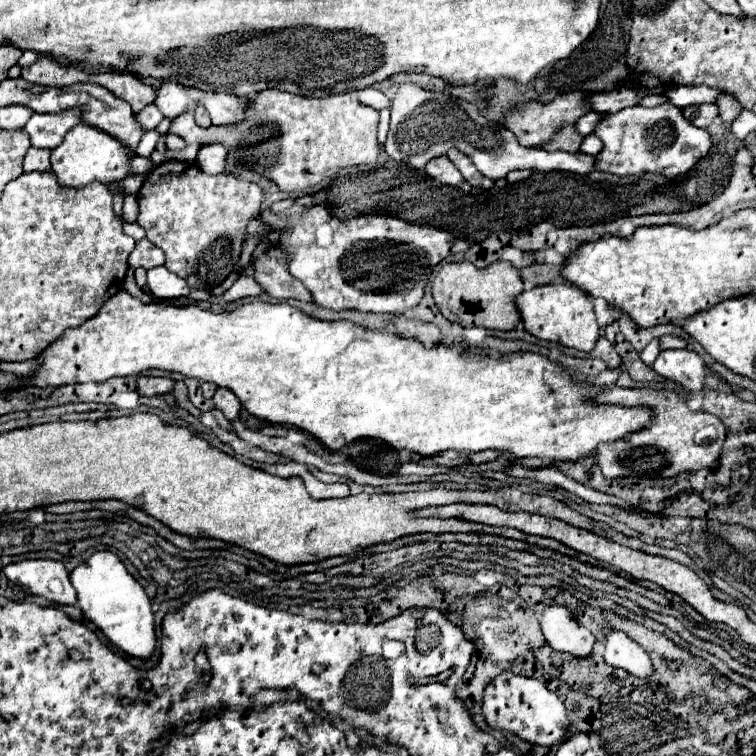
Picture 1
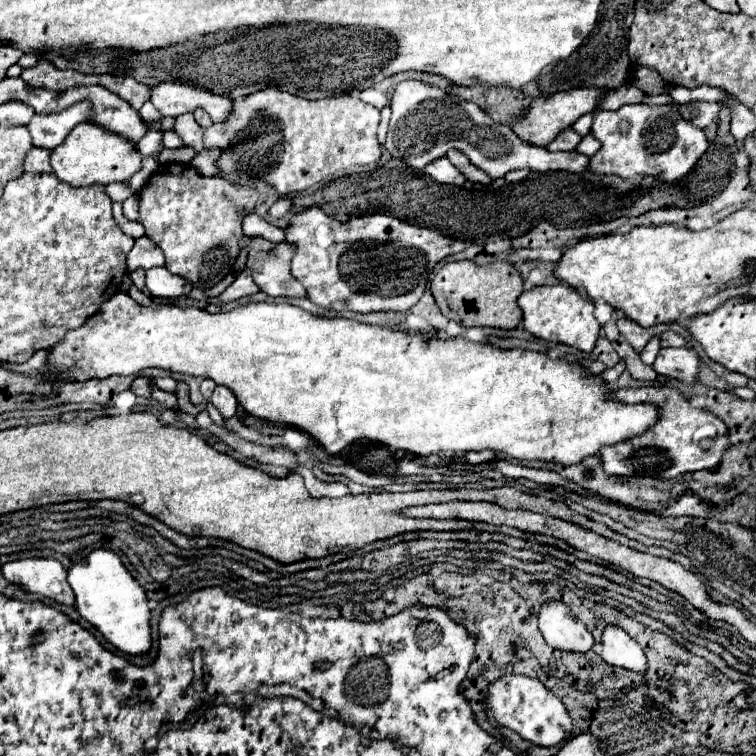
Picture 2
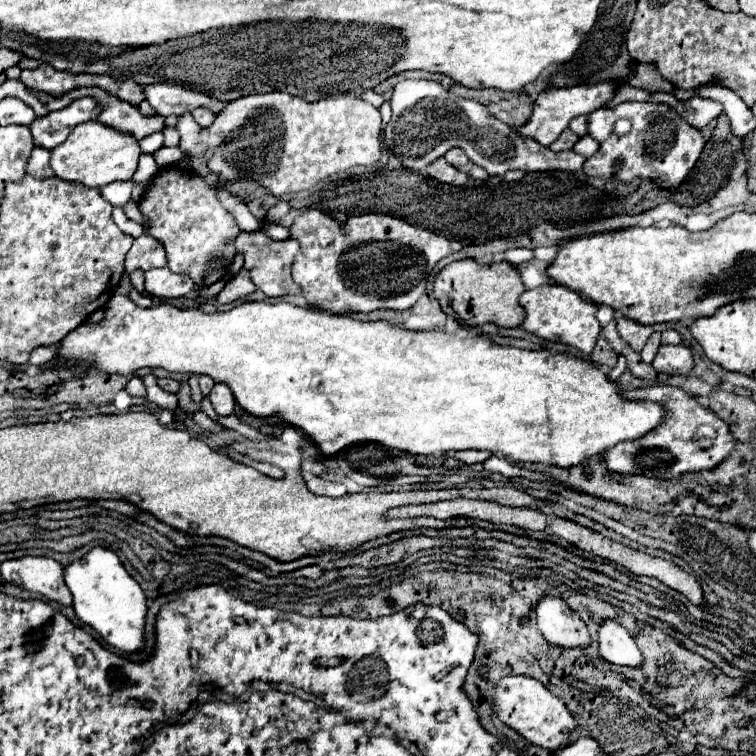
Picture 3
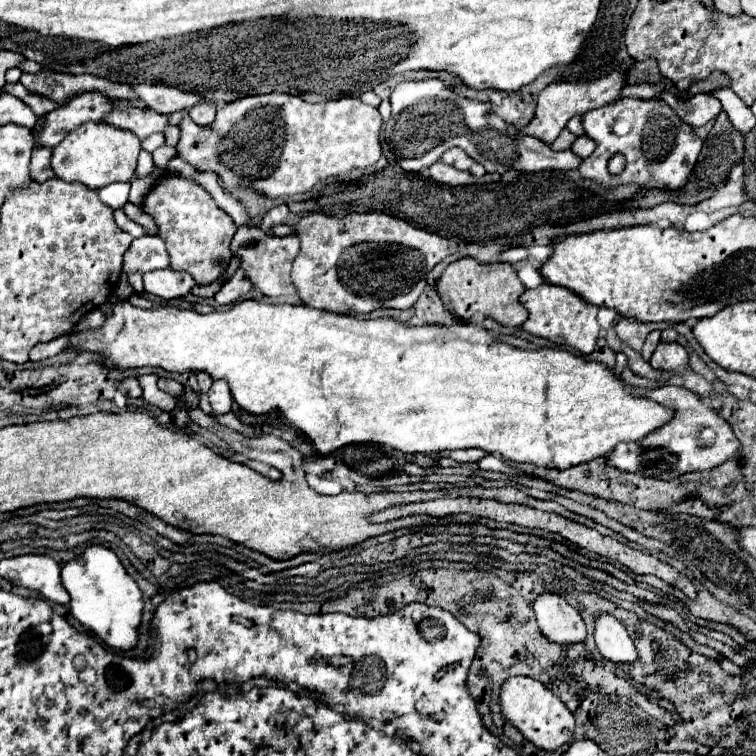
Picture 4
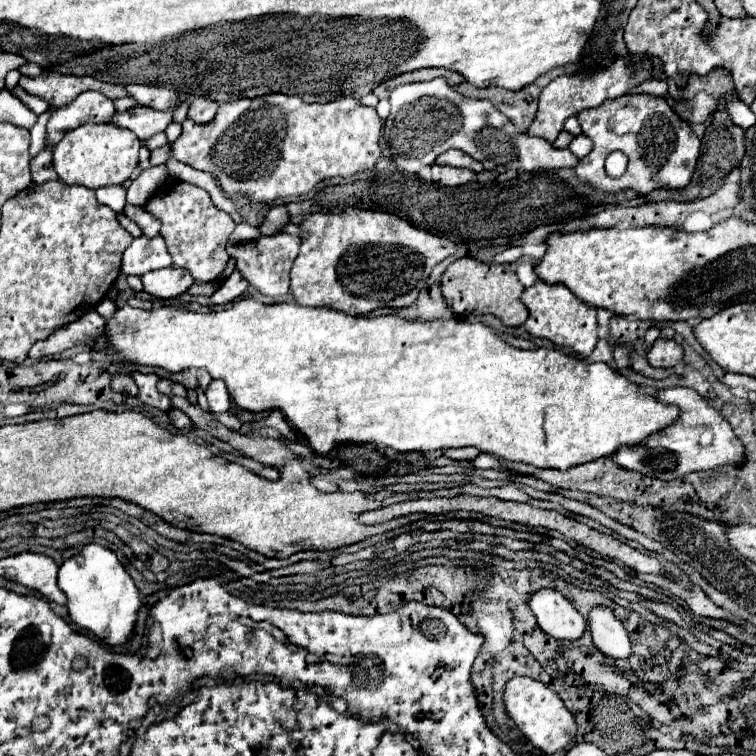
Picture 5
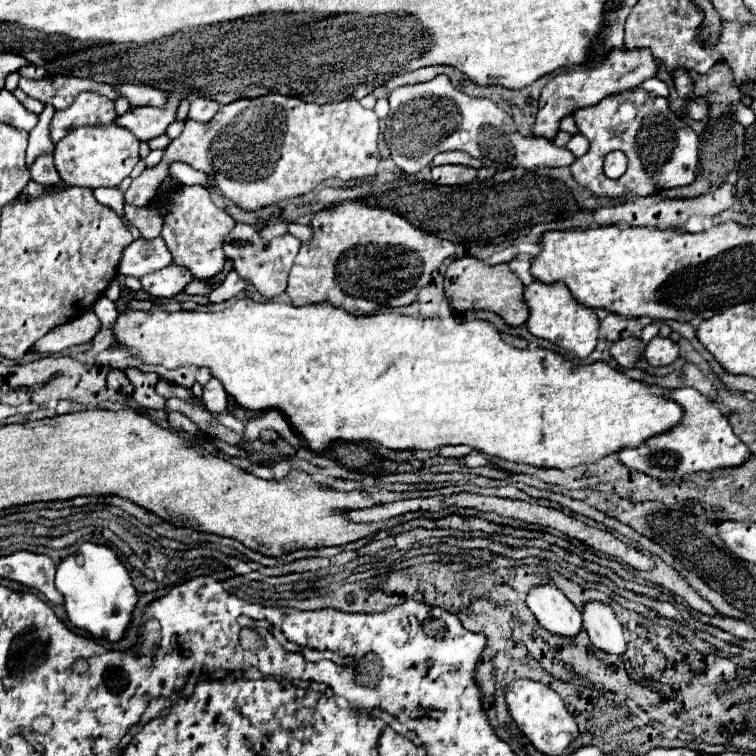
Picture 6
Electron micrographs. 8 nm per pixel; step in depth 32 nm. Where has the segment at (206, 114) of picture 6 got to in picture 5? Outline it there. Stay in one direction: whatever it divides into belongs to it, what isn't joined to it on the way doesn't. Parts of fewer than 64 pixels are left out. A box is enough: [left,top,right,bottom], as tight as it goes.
[190,98,216,124]

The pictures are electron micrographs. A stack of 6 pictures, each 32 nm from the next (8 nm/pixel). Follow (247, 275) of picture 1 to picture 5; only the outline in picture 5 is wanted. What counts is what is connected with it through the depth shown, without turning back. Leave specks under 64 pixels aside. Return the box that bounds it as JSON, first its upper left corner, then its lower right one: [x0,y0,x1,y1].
[212,270,248,304]

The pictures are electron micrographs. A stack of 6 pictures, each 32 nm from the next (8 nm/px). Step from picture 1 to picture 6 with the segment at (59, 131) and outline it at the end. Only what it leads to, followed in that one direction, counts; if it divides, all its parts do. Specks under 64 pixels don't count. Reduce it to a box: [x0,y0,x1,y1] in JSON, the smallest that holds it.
[50,92,116,144]

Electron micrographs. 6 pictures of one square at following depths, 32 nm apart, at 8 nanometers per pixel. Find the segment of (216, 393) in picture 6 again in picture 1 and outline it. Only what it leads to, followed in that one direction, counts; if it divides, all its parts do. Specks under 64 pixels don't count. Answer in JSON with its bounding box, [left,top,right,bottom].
[212,388,242,420]

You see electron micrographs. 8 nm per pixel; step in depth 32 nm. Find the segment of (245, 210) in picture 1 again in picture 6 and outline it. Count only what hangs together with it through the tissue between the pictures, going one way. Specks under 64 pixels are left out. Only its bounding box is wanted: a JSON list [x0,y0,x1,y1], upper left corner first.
[160,186,236,280]

